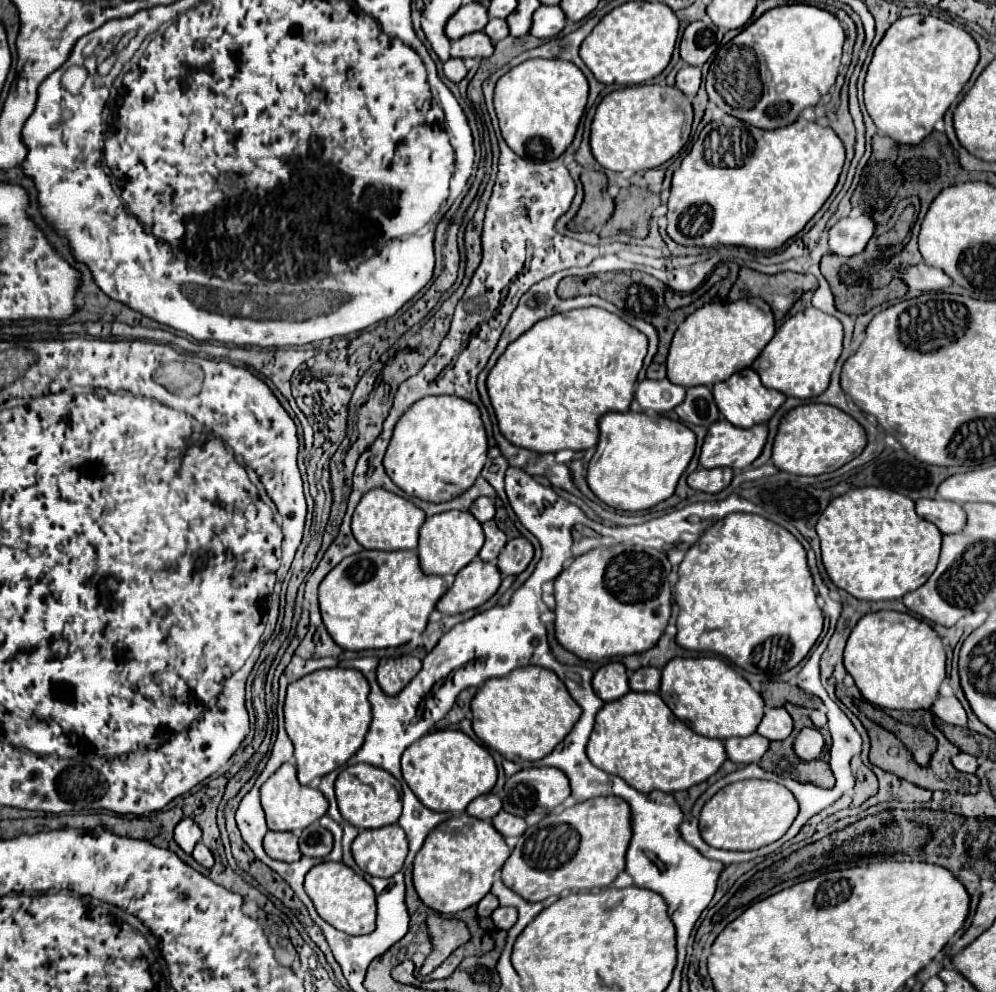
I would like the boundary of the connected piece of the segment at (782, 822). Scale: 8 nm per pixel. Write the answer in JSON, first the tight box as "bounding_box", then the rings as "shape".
{"bounding_box":[701,780,799,850],"shape":[[[741,780],[721,788],[701,810],[701,838],[721,850],[757,850],[779,840],[799,812],[793,794],[771,780]]]}

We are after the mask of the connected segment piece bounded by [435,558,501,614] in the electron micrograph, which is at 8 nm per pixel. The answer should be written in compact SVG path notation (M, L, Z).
M475 558L469 566L457 572L453 586L439 598L435 608L441 614L463 614L485 604L497 592L499 584L501 574L497 566Z

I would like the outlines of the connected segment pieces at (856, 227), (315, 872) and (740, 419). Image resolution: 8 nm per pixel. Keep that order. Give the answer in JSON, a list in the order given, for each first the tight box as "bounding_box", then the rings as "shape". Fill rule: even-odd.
[{"bounding_box":[829,214,875,256],"shape":[[[869,214],[857,218],[847,216],[829,228],[829,248],[839,256],[853,256],[865,250],[869,238],[875,232],[875,222]]]},{"bounding_box":[305,862,375,934],"shape":[[[321,862],[305,876],[305,892],[313,900],[317,914],[345,934],[369,934],[375,930],[375,892],[359,874],[343,862]]]},{"bounding_box":[713,368,785,428],"shape":[[[753,368],[739,370],[733,376],[729,376],[727,380],[717,382],[713,386],[713,396],[715,396],[715,402],[719,406],[721,416],[739,428],[751,428],[755,424],[767,422],[777,412],[777,408],[785,402],[785,394],[765,388],[759,380],[759,374]]]}]

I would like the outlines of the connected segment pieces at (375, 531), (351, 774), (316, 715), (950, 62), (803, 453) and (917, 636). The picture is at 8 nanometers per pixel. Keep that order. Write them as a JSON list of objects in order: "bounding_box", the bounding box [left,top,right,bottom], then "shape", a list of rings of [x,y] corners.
[{"bounding_box":[351,488,425,550],"shape":[[[375,488],[369,490],[361,502],[357,504],[351,520],[351,530],[355,540],[369,550],[413,550],[417,548],[417,538],[419,538],[419,528],[425,522],[423,510],[413,506],[409,500],[383,490]]]},{"bounding_box":[335,764,401,830],"shape":[[[355,764],[341,770],[335,780],[335,794],[341,816],[359,830],[365,828],[381,828],[387,824],[395,824],[401,816],[401,796],[399,782],[385,770],[375,768],[371,764]]]},{"bounding_box":[283,668,371,784],"shape":[[[347,668],[317,670],[287,686],[287,698],[283,706],[285,730],[295,746],[295,766],[301,784],[309,784],[315,776],[325,776],[331,770],[343,766],[361,748],[371,724],[371,704],[367,696],[369,696],[369,684],[365,676],[359,670],[347,670]]]},{"bounding_box":[863,14,979,144],"shape":[[[923,14],[899,18],[889,26],[889,30],[885,32],[885,36],[881,38],[881,42],[873,52],[871,64],[867,68],[865,86],[863,86],[865,108],[879,132],[887,134],[889,138],[901,144],[919,144],[925,136],[933,132],[935,122],[943,118],[945,110],[951,106],[951,102],[957,98],[965,82],[971,78],[971,72],[977,66],[977,62],[979,62],[977,44],[959,26],[953,26],[941,18],[923,16]]]},{"bounding_box":[771,404,867,476],"shape":[[[801,404],[789,410],[781,422],[773,442],[771,462],[789,474],[819,476],[833,472],[859,456],[867,444],[867,436],[861,424],[857,424],[843,410],[829,404]]]},{"bounding_box":[845,612,945,710],"shape":[[[907,612],[865,614],[845,646],[845,670],[871,704],[895,710],[929,710],[945,678],[945,650],[937,632]]]}]

